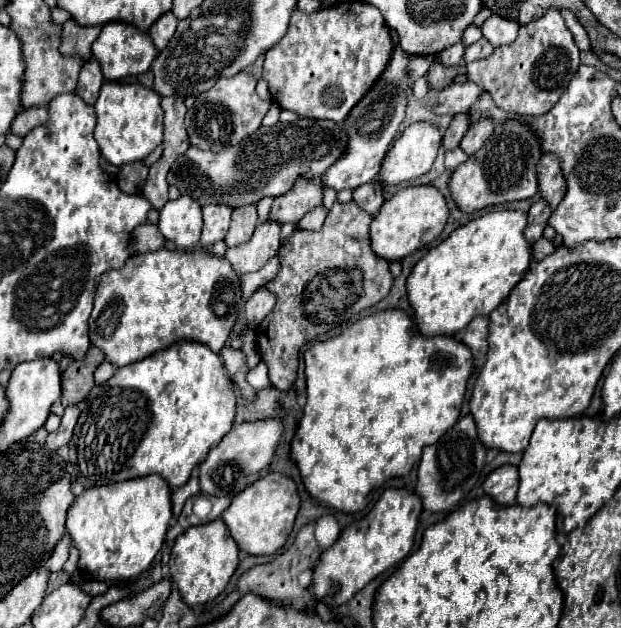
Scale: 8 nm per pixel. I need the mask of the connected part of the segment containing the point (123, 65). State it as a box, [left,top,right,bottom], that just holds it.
[92,23,158,81]

